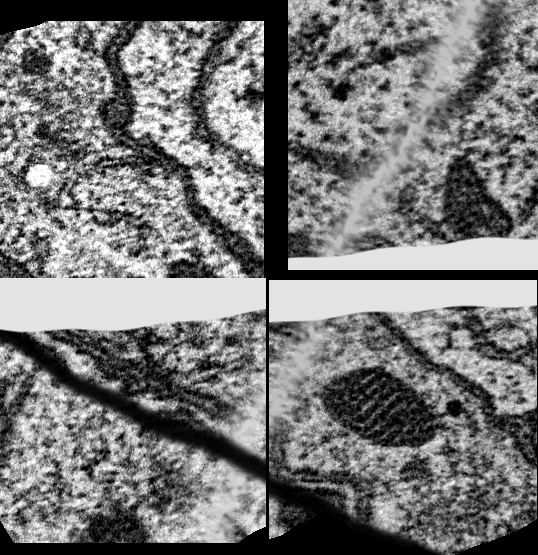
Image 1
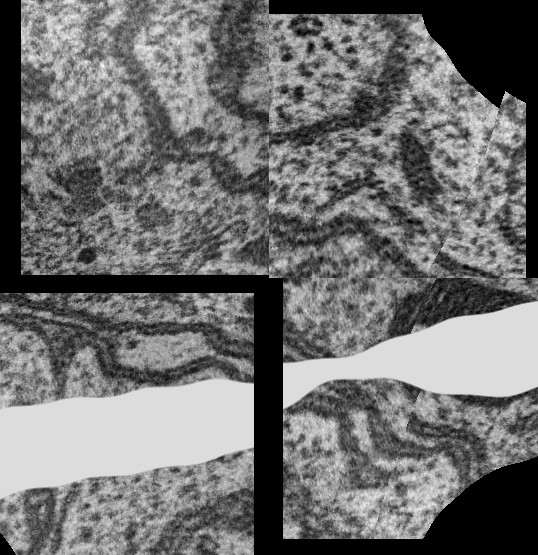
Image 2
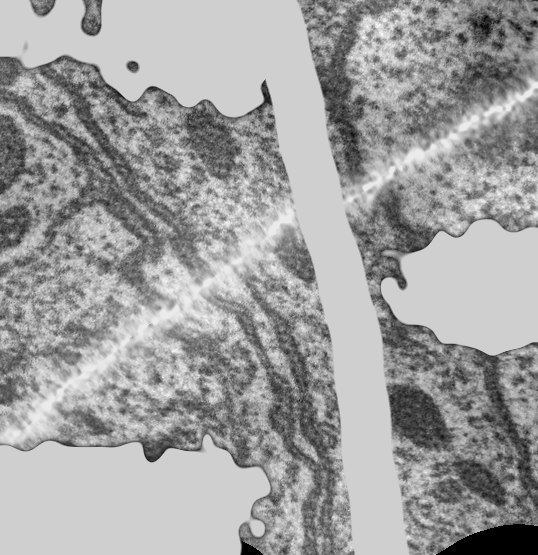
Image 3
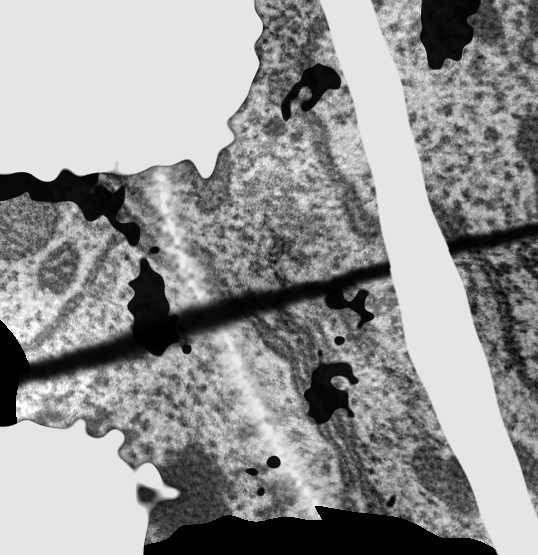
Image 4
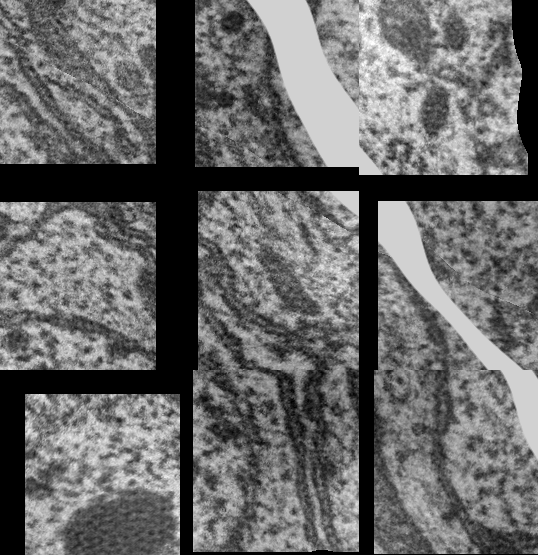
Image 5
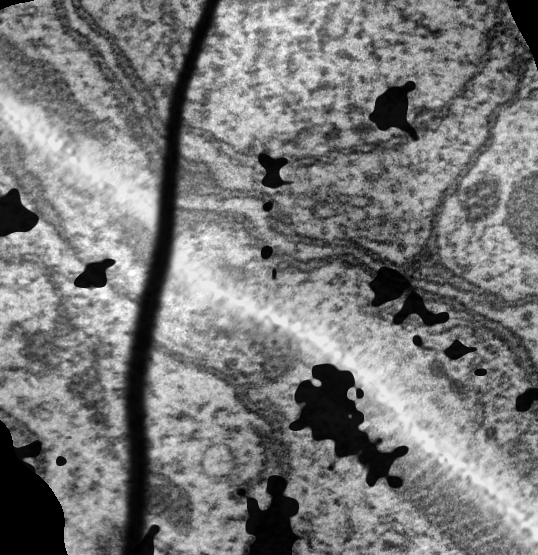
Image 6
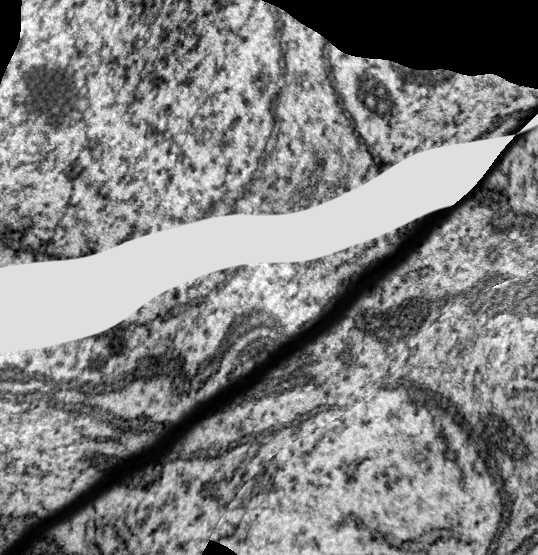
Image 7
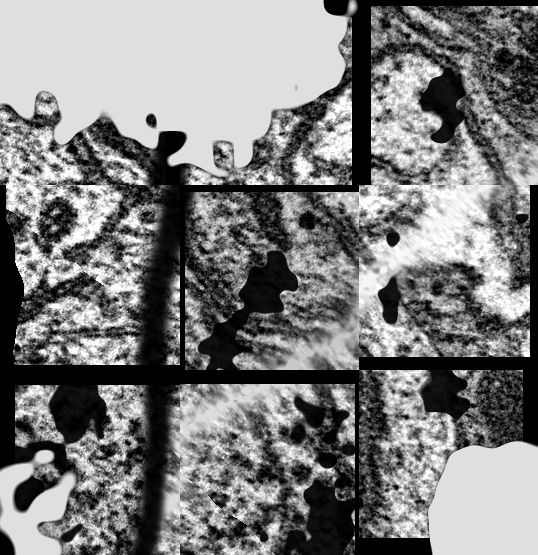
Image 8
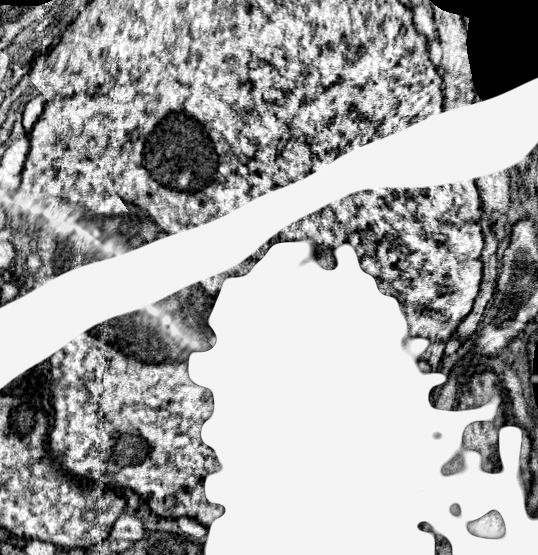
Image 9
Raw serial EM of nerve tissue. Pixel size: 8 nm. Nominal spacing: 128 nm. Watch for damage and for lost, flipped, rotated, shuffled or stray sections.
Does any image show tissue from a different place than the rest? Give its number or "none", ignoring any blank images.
9

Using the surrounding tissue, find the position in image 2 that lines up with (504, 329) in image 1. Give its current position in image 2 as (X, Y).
(517, 235)

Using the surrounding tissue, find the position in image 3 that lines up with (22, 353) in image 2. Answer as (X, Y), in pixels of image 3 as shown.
(47, 186)

